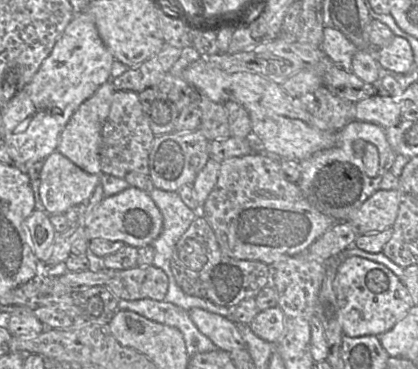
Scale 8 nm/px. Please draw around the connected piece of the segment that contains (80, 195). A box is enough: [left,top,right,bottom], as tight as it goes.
[34,152,100,216]

